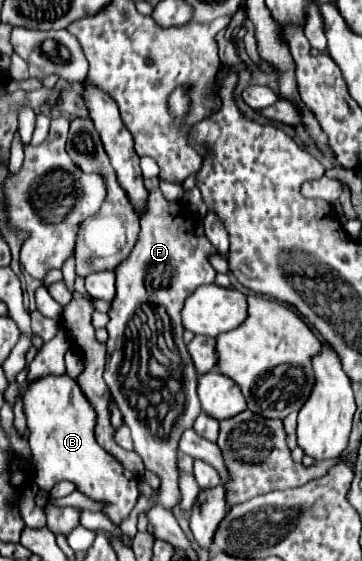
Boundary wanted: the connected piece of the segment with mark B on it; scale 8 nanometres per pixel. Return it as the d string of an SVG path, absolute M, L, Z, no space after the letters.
M49 374L29 382L23 390L23 414L27 418L33 452L31 472L35 484L43 490L51 490L57 482L69 480L89 498L107 502L103 512L115 524L121 524L139 496L139 478L95 442L95 412L77 382L67 374Z

